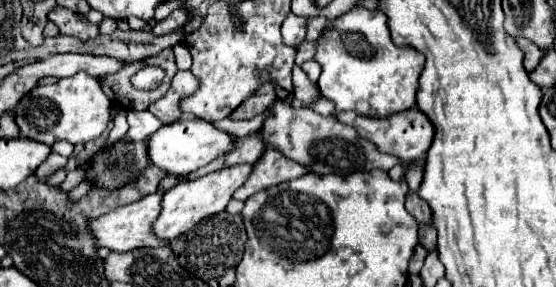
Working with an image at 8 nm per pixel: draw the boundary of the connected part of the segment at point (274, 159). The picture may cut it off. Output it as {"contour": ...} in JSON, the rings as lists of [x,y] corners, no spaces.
{"contour":[[[268,148],[262,158],[256,162],[250,178],[246,180],[246,184],[236,190],[234,198],[236,200],[246,200],[252,194],[272,188],[280,182],[288,182],[294,178],[300,178],[308,174],[308,170],[304,170],[304,166],[300,166],[298,162],[292,162],[290,158],[284,158],[284,154],[280,154],[280,150],[272,150]]]}

